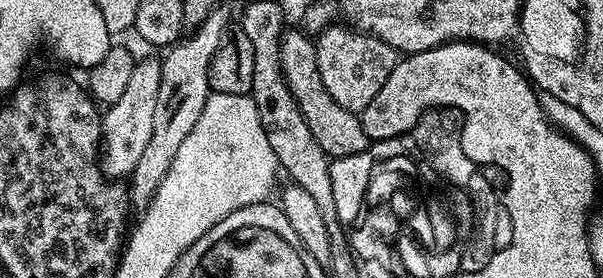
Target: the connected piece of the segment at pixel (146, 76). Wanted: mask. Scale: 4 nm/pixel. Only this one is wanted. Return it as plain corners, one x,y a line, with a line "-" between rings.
141,57
130,75
130,81
126,83
126,92
122,92
122,97
103,111
102,157
98,165
109,179
120,180
131,175
134,164
138,164
146,143
150,141
150,132
154,132
154,104
158,100
160,63
159,57

